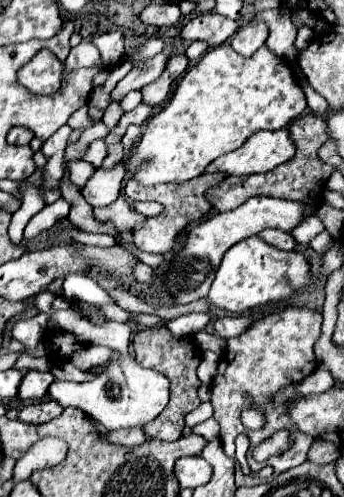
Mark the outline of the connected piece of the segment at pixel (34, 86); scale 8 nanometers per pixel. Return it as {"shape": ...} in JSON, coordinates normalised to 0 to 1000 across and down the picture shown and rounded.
{"shape":[[[119,103],[55,143],[55,167],[96,187],[148,191],[177,171],[177,123],[148,103]]]}

